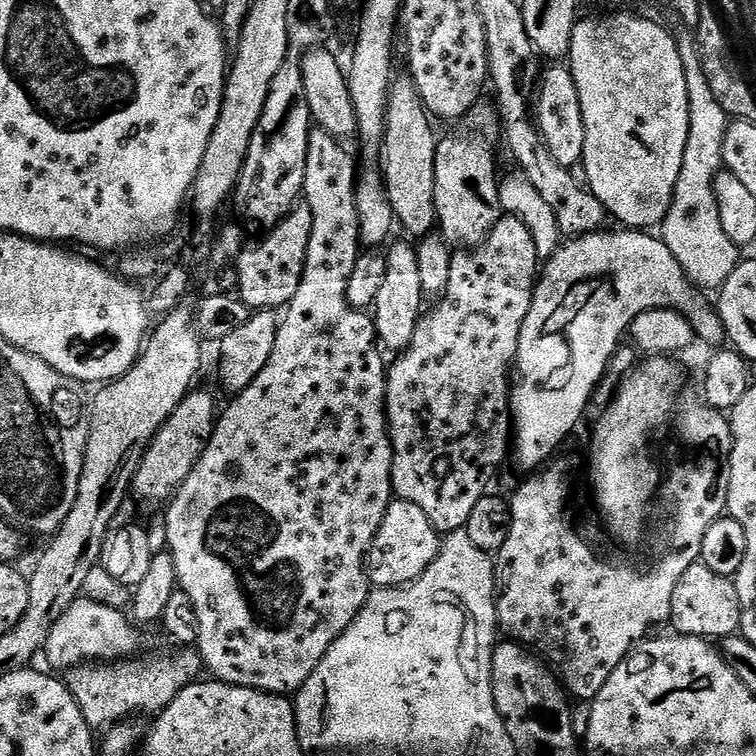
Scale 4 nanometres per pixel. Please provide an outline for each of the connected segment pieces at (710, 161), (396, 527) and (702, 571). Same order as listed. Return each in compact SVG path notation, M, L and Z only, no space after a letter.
M690 38L679 39L677 48L679 57L682 58L688 90L688 138L672 194L671 207L661 220L658 234L661 243L670 250L671 256L693 287L711 292L710 290L718 290L724 284L740 261L739 247L726 238L725 232L721 230L719 213L716 211L714 179L723 165L721 144L724 141L728 117L709 90L695 41Z
M396 498L389 504L384 520L380 523L380 528L372 538L372 545L368 548L368 555L364 557L364 571L368 573L368 583L373 589L378 588L399 588L402 584L410 584L413 580L425 572L434 562L434 558L440 549L441 537L438 535L432 523L414 506L414 502Z
M691 564L682 574L678 586L674 586L671 627L681 636L690 636L697 641L723 641L740 632L740 599L736 585L727 576L718 576L705 564Z

